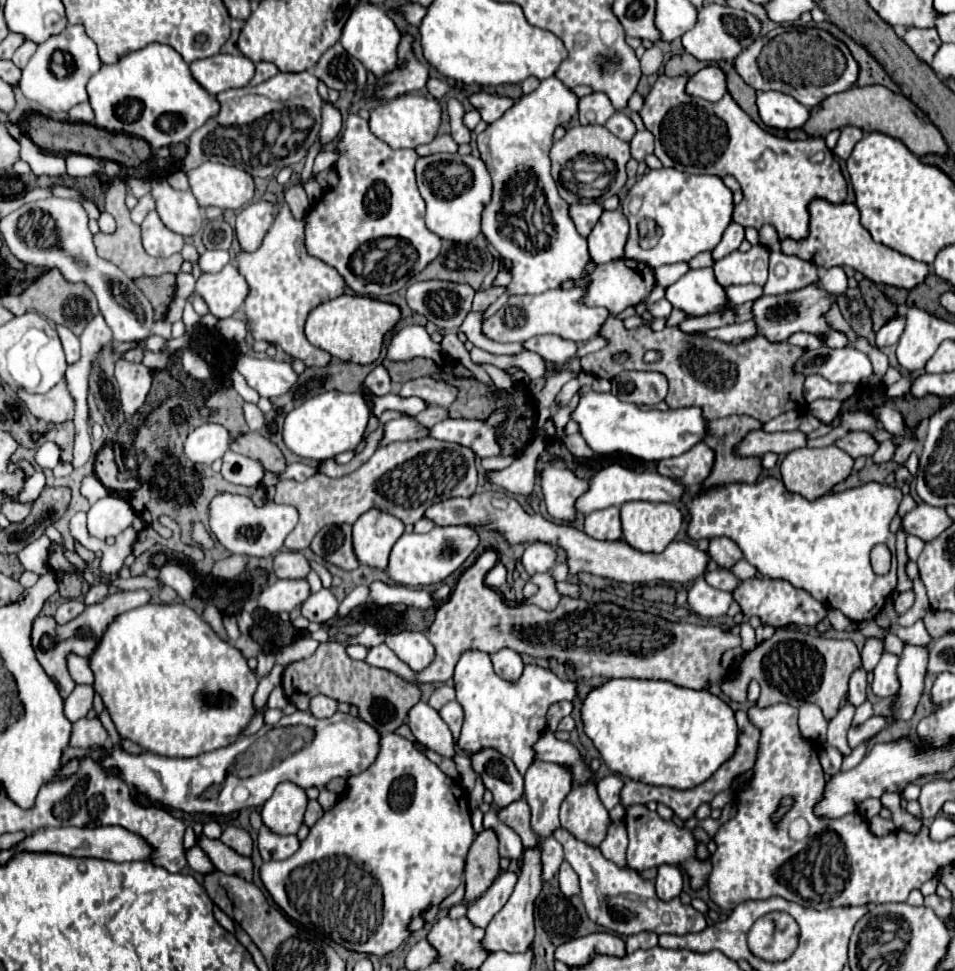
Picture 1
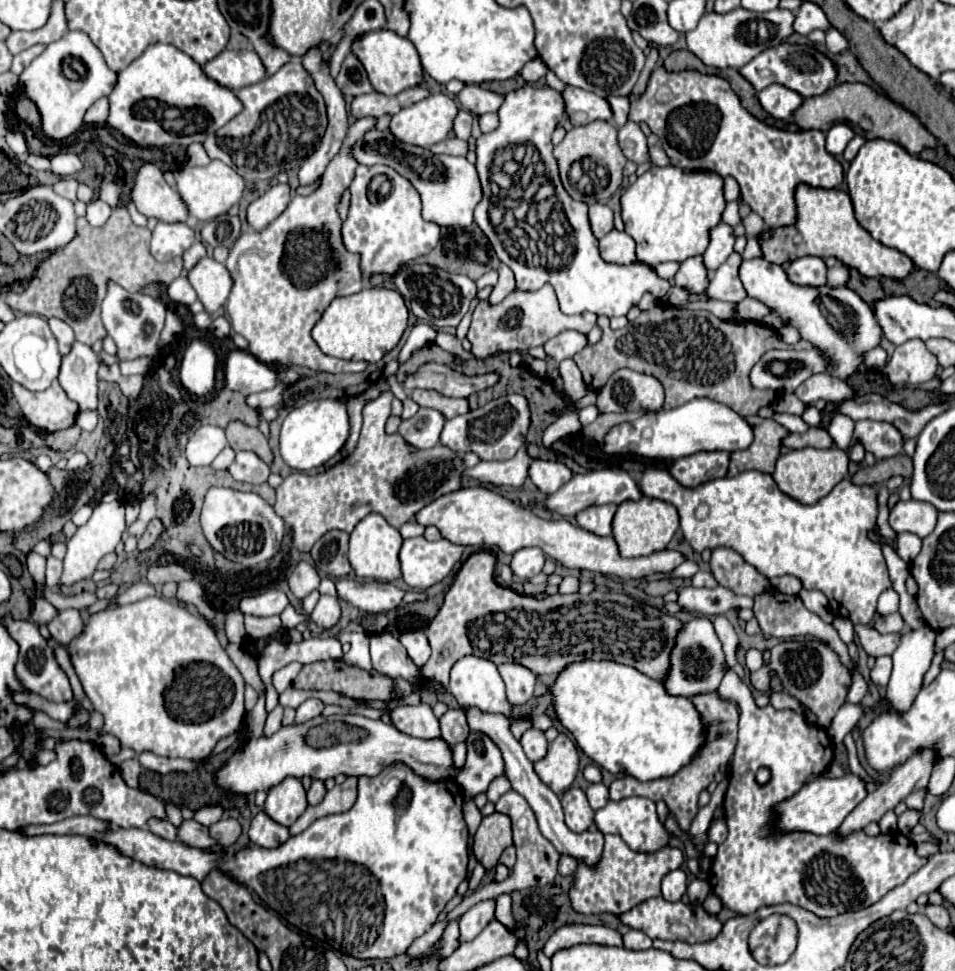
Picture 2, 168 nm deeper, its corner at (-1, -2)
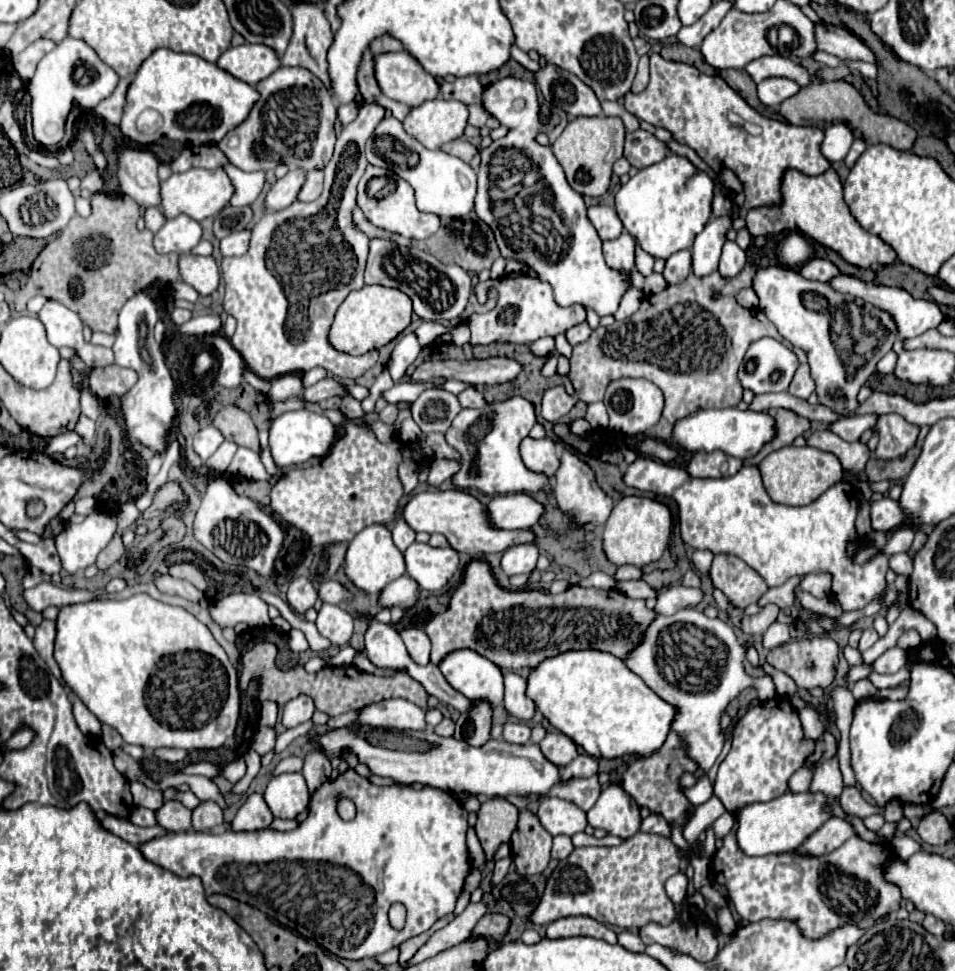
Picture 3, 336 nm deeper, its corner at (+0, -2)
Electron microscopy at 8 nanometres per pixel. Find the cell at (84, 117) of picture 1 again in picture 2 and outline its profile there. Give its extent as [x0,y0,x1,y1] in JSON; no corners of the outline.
[84,98,108,124]

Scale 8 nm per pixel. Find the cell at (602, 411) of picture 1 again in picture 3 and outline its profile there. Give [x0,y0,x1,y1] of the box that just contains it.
[673,408,775,458]

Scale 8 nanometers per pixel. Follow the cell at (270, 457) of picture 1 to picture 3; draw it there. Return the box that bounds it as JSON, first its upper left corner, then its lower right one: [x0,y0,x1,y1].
[213,406,259,450]

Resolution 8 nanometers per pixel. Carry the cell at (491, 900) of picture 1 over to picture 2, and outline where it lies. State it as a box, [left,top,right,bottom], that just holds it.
[460,900,496,942]

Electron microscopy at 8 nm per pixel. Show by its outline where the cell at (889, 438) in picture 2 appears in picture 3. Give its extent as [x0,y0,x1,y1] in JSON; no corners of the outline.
[875,414,919,460]

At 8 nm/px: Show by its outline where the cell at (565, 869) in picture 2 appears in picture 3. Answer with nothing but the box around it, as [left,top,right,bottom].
[551,836,573,860]

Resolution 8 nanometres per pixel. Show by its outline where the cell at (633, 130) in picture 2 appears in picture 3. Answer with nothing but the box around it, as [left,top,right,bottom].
[625,130,671,168]

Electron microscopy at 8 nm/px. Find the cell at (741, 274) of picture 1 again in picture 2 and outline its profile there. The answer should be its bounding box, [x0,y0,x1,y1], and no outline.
[738,258,882,380]

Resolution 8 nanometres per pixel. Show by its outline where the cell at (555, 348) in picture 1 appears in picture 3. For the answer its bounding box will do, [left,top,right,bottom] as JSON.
[565,322,591,344]

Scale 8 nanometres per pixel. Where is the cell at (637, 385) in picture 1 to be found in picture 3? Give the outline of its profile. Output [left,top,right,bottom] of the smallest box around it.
[603,378,663,436]

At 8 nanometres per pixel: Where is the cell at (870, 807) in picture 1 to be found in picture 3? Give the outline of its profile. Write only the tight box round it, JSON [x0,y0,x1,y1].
[793,818,855,856]

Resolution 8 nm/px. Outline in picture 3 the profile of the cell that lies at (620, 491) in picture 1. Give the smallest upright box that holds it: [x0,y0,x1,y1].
[485,494,543,530]

